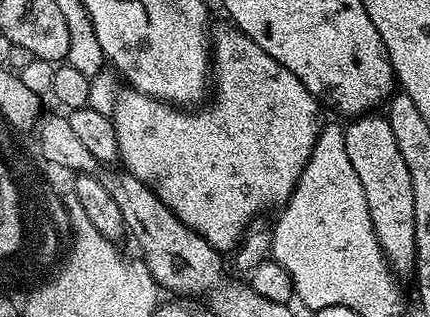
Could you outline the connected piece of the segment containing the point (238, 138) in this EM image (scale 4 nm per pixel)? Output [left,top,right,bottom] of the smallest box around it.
[112,28,320,252]

